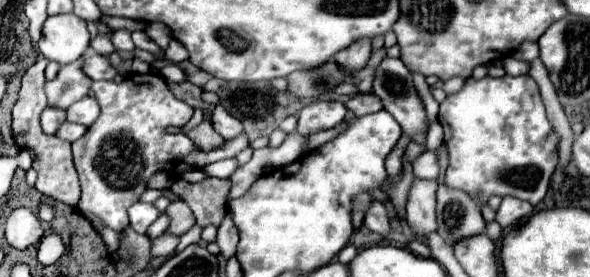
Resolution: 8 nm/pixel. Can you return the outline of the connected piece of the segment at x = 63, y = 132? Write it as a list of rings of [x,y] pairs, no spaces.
[[[64,122],[60,126],[60,130],[56,132],[58,138],[66,140],[66,142],[76,142],[80,136],[84,136],[86,132],[86,126],[80,126],[80,124],[72,124],[72,122]]]

